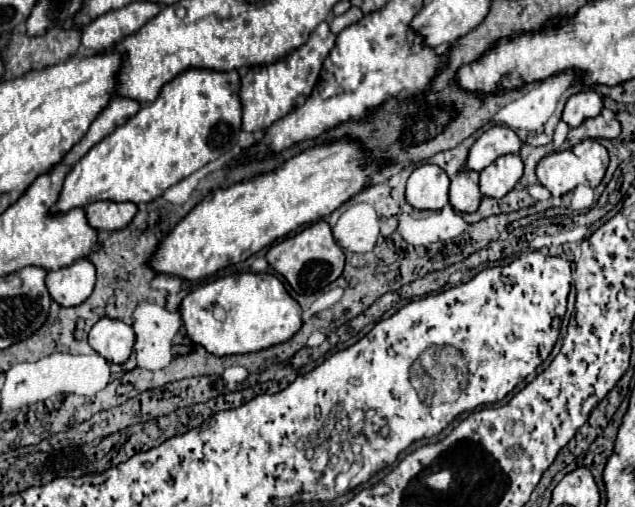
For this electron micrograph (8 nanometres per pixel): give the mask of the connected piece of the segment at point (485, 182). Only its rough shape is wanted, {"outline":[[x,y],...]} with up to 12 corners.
{"outline":[[501,155],[481,171],[485,197],[507,195],[523,175],[519,155]]}

